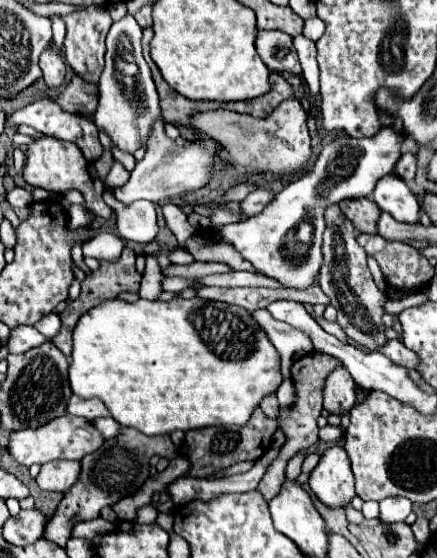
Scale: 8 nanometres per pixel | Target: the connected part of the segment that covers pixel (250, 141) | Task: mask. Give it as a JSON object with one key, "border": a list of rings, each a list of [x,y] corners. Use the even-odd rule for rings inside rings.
{"border":[[[298,97],[286,99],[278,105],[268,117],[254,119],[250,115],[240,115],[236,111],[200,111],[198,115],[190,117],[190,125],[198,133],[206,133],[216,139],[224,151],[226,161],[234,169],[252,169],[260,173],[270,173],[274,177],[288,177],[300,173],[312,157],[310,147],[310,133],[306,125],[308,113],[302,107]]]}

